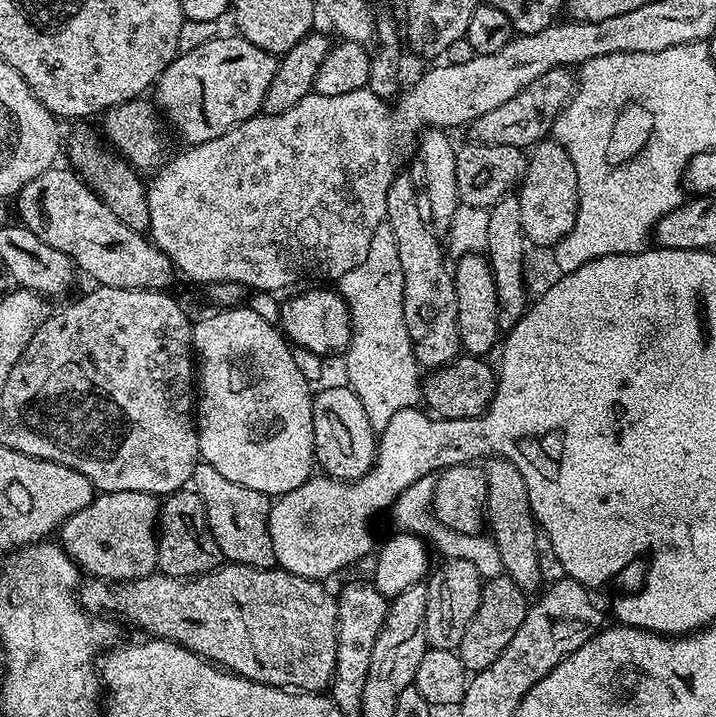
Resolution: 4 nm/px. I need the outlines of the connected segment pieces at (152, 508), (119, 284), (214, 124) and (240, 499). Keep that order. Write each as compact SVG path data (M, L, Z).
M138 490L100 492L93 495L90 506L78 510L78 514L64 520L58 529L58 543L89 577L109 582L146 578L157 571L156 542L160 506L161 501L157 497Z
M60 167L47 168L16 193L14 212L20 215L18 220L22 227L30 230L30 234L38 234L46 246L62 250L62 254L69 256L79 271L81 268L90 279L96 280L92 282L99 287L151 292L171 289L172 259L145 233L130 230L71 167Z
M239 34L204 40L189 52L181 51L166 66L154 85L155 107L162 116L164 111L185 145L210 142L261 111L266 90L274 82L277 63L273 53L254 46Z
M203 462L196 465L190 484L206 506L206 518L210 522L214 542L218 542L218 550L225 561L255 568L277 567L268 525L269 497L247 486L238 486L238 482L230 482L230 478L218 474L214 466Z

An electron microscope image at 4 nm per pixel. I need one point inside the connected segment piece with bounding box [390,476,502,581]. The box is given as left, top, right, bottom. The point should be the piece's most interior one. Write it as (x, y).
(412, 512)

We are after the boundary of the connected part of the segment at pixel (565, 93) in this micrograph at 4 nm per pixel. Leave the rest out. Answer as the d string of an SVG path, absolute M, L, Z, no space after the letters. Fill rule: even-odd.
M555 68L548 75L530 82L510 102L502 102L495 110L489 110L478 119L472 121L471 139L481 144L497 144L498 146L514 146L515 148L531 149L551 133L552 123L564 109L565 104L572 99L578 84L573 73L568 68Z

